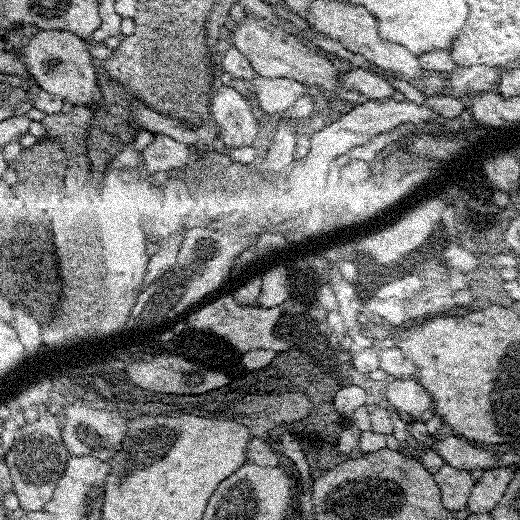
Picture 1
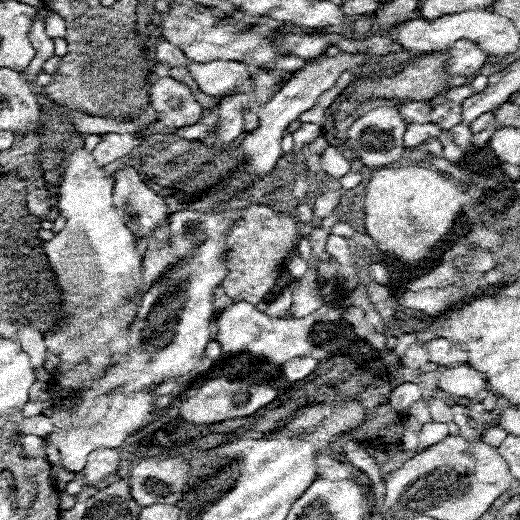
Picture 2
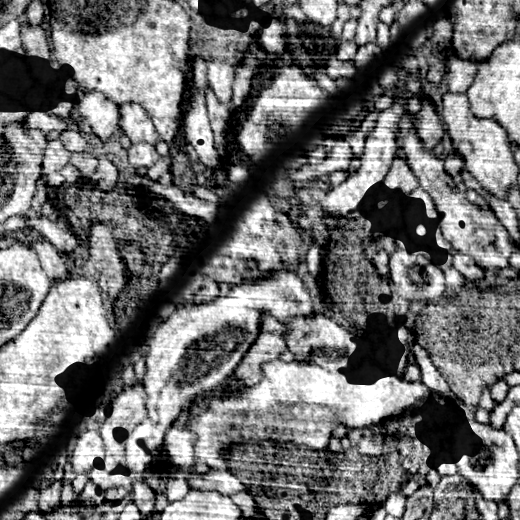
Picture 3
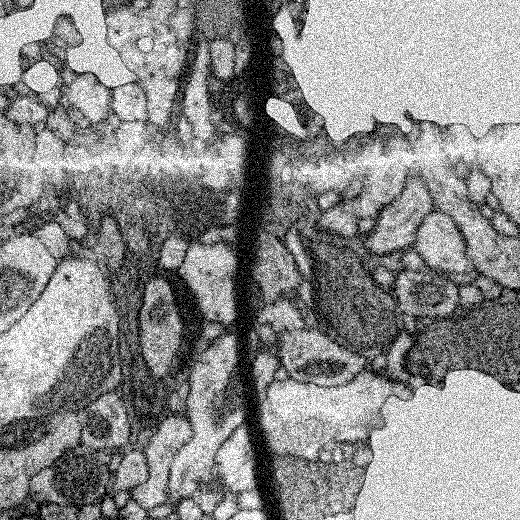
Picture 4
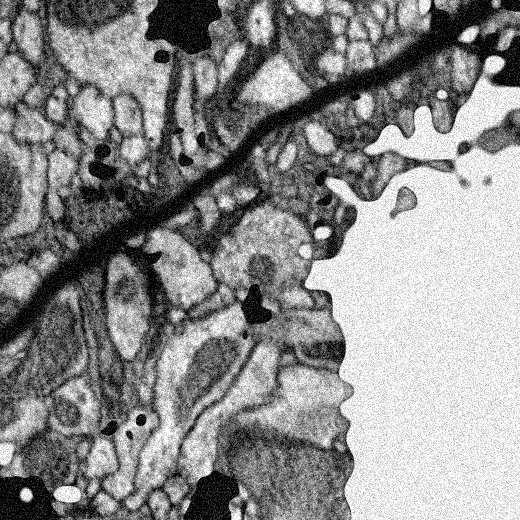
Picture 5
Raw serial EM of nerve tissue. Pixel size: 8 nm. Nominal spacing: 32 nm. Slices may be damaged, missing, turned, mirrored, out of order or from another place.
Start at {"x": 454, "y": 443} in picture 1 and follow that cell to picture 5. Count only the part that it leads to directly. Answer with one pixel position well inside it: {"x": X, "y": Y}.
{"x": 28, "y": 28}

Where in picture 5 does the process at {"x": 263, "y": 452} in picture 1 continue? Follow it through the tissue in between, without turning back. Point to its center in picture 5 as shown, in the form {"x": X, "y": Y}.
{"x": 47, "y": 261}

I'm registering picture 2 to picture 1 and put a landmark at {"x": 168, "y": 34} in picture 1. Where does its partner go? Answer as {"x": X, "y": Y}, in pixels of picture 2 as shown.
{"x": 100, "y": 44}

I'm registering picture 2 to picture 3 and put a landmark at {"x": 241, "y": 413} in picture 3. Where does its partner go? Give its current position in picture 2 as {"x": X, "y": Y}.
{"x": 96, "y": 310}

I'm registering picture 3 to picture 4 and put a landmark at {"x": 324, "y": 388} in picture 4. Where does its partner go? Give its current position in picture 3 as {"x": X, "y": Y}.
{"x": 330, "y": 373}

